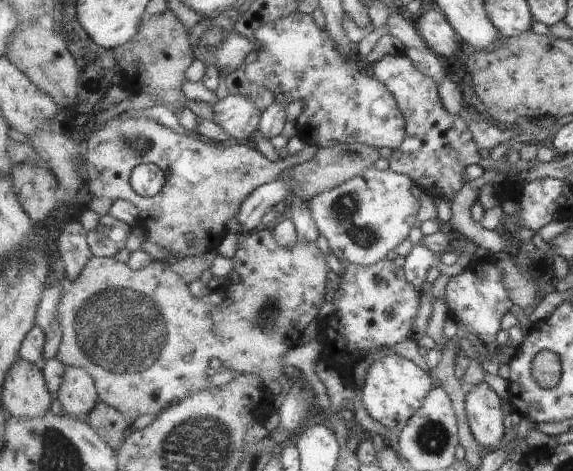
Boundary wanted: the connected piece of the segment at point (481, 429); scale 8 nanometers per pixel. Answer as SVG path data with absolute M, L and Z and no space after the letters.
M481 382L467 389L467 419L469 427L479 443L489 452L502 445L506 401L502 400L488 384Z

